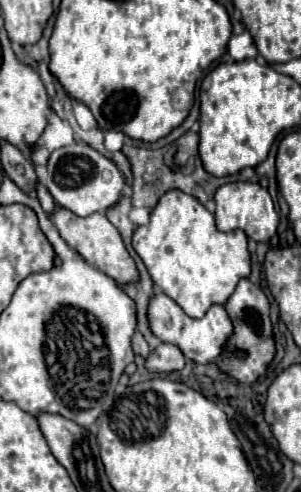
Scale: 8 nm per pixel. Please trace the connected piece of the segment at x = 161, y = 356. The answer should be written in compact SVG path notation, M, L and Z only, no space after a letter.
M161 344L159 348L155 348L145 366L151 370L151 372L175 372L175 370L183 370L185 366L185 356L183 352L173 346L173 344Z

